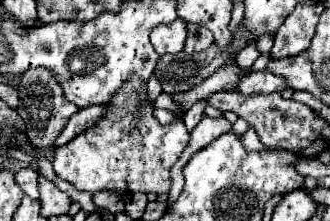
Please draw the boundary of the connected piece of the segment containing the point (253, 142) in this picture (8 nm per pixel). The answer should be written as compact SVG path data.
M249 127L249 129L241 136L241 142L249 151L260 152L261 150L273 150L272 148L267 148L261 143L252 127Z

